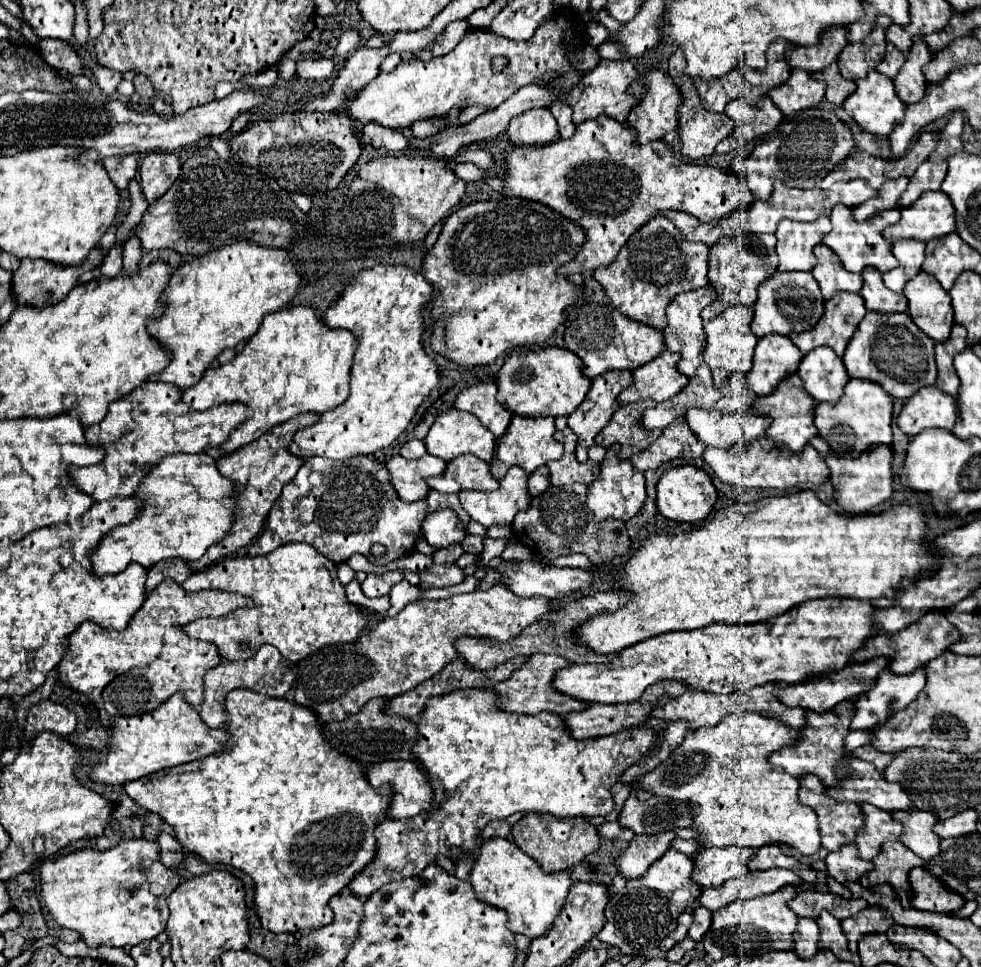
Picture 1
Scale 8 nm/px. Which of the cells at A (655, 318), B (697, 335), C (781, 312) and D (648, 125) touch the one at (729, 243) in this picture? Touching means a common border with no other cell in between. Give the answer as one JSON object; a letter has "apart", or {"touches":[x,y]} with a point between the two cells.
{"A":{"touches":[707,266]},"B":{"touches":[714,290]},"C":{"touches":[761,284]},"D":"apart"}

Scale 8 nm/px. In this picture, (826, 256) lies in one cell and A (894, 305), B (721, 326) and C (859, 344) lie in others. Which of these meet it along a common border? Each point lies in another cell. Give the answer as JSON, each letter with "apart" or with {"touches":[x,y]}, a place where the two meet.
{"A":{"touches":[862,282]},"B":"apart","C":"apart"}

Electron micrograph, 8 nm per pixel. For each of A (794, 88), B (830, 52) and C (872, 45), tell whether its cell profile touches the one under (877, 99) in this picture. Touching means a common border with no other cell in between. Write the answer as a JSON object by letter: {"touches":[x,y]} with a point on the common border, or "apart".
{"A":"apart","B":"apart","C":{"touches":[866,74]}}

